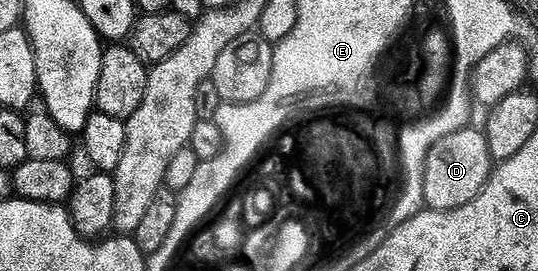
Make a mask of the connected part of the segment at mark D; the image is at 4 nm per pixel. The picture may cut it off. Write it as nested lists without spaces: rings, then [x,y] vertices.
[[[467,126],[440,138],[428,150],[426,165],[424,166],[424,194],[425,207],[432,212],[447,212],[460,210],[460,206],[468,206],[480,190],[490,180],[490,174],[496,167],[496,161],[488,150],[485,131]]]

